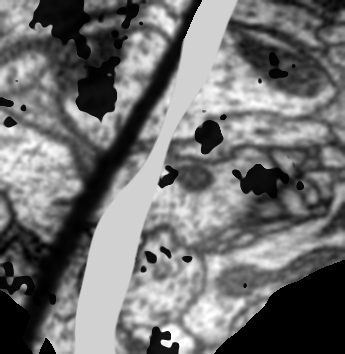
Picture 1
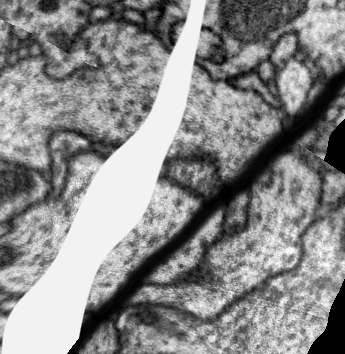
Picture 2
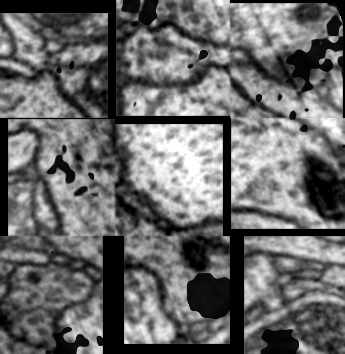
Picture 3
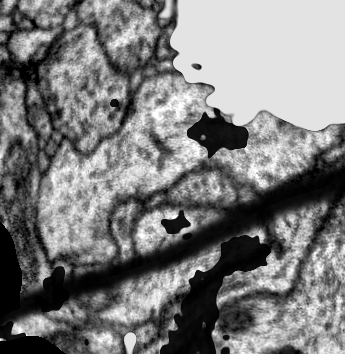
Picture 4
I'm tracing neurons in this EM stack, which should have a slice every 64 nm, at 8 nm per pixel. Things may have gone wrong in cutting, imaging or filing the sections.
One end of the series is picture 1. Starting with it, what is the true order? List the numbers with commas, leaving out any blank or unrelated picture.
1, 3, 4, 2

